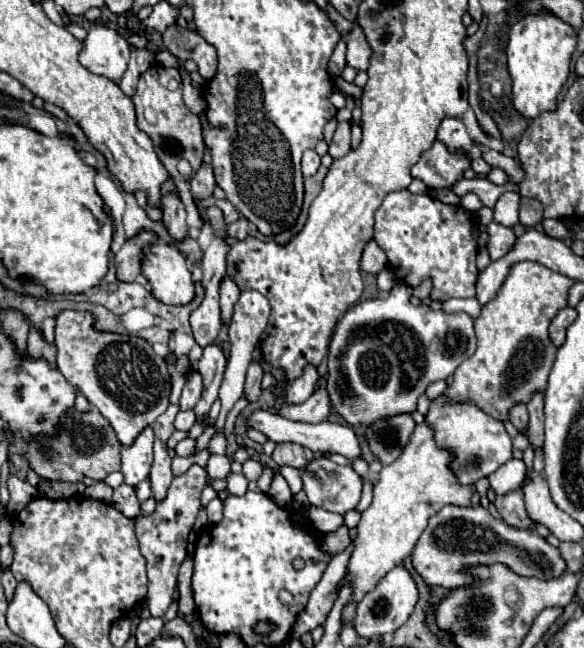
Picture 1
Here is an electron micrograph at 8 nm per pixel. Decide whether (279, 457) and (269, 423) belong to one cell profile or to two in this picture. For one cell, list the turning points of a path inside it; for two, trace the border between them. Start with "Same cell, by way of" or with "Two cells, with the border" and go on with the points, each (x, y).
Two cells, with the border (277, 444), (296, 443), (302, 445), (303, 447), (307, 447), (307, 449), (310, 449), (311, 451), (313, 451), (313, 453), (316, 453), (317, 455)

